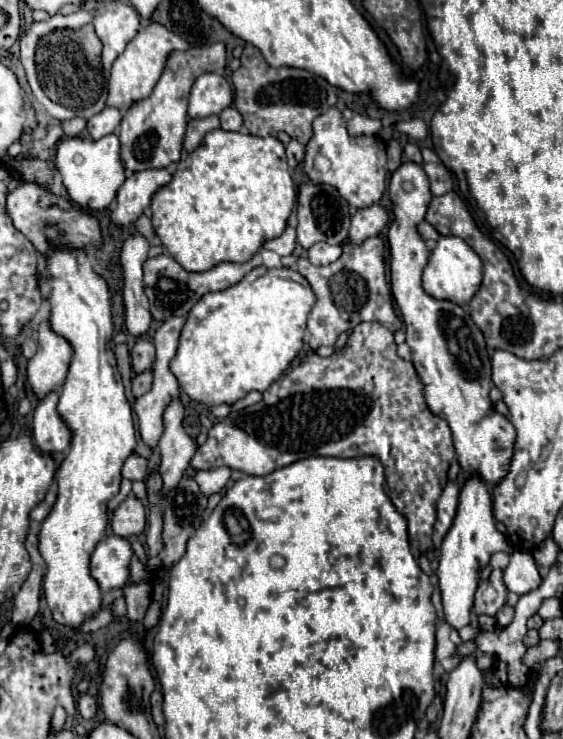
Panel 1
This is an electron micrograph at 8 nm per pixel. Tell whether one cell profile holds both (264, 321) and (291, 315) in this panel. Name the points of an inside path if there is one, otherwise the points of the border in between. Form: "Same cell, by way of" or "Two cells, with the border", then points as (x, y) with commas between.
Same cell, by way of (277, 317)

